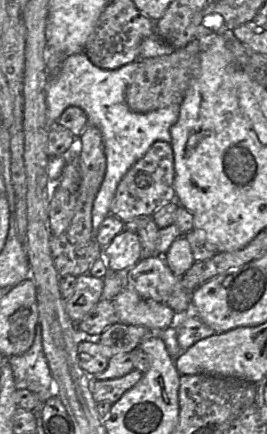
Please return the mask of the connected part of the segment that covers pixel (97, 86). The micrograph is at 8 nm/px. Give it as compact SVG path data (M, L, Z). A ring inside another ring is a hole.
M83 51L67 56L59 72L47 83L47 129L51 130L58 125L57 120L63 112L68 107L75 106L86 113L88 125L97 127L102 134L106 171L92 208L93 238L103 220L111 214L111 203L121 179L134 163L146 154L154 142L164 141L171 144L170 129L179 117L178 103L147 113L136 113L127 106L125 91L137 68L138 61L134 61L117 69L102 69L95 66Z

